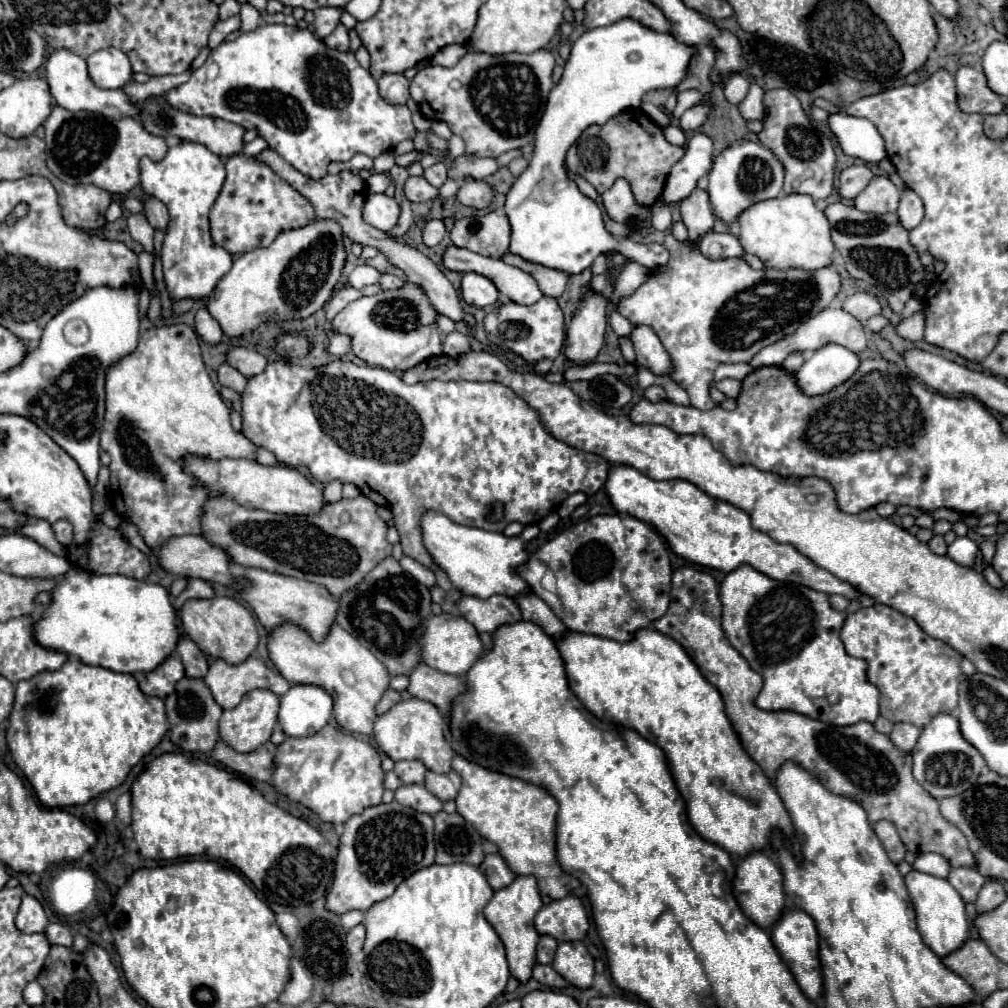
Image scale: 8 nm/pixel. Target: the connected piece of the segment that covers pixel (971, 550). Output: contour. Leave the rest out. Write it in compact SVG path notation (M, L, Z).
M956 538L950 546L948 546L948 556L952 560L956 560L956 564L964 564L968 568L974 566L978 554L978 544L972 542L970 538Z

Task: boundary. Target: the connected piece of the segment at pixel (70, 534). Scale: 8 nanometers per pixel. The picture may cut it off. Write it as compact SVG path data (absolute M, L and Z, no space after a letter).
M58 520L56 524L52 524L52 530L54 530L58 542L64 544L64 546L68 546L72 542L72 538L74 538L74 528L72 528L72 524L68 520Z

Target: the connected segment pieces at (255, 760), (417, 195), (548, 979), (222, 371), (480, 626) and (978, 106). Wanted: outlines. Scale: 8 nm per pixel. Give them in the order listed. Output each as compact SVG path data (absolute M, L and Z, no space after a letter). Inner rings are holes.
M218 740L214 750L210 752L212 760L222 762L226 768L260 782L270 782L274 772L274 754L276 754L276 746L272 742L262 744L260 748L256 748L256 752L240 754L222 740Z
M418 176L418 178L408 178L404 192L410 202L426 202L426 200L434 200L440 190L434 188L432 184L428 184L426 178Z
M536 964L534 972L532 972L532 978L534 976L540 984L550 986L550 988L564 988L566 986L566 980L550 964Z
M222 364L222 366L218 368L218 384L220 384L220 386L232 388L232 390L236 390L236 392L244 392L246 382L248 382L248 378L242 376L238 370L234 370L232 366Z
M464 594L456 606L462 618L466 618L478 632L494 632L500 624L512 624L522 618L516 602L502 594L494 594L484 600Z
M960 66L956 72L956 92L958 106L962 112L978 112L978 114L1000 114L1004 110L1004 100L994 94L982 70L972 66Z

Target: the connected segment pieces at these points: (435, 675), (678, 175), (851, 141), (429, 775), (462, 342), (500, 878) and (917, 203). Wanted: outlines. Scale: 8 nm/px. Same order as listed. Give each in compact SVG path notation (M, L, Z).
M424 662L416 664L416 668L412 668L408 678L410 678L410 684L406 690L414 698L432 702L444 714L450 712L452 700L460 692L464 692L464 682L460 676L448 676L448 674L436 672L434 668L428 668Z
M694 134L688 144L686 144L686 154L682 156L682 160L678 160L668 178L666 178L666 186L664 186L664 202L674 204L680 202L682 198L686 198L694 188L700 176L706 176L712 168L712 140L706 134Z
M842 112L842 114L830 114L828 126L838 138L844 154L874 164L886 158L884 138L870 120L854 118Z
M432 770L426 772L426 780L424 786L428 792L432 792L434 796L438 796L440 800L454 800L458 790L460 790L460 776L456 772L448 772L448 774L436 774Z
M458 330L444 336L444 344L442 344L442 352L446 356L460 356L460 354L466 354L470 352L470 344L468 344L468 336L460 334Z
M486 854L484 864L480 864L478 868L488 878L488 884L494 890L500 890L500 888L508 886L514 880L514 874L510 872L510 868L506 866L506 862L500 854Z
M906 188L902 190L902 196L900 196L900 206L898 206L898 218L900 218L900 224L904 224L906 230L912 230L916 228L922 218L924 218L924 206L922 206L922 200L920 196Z

